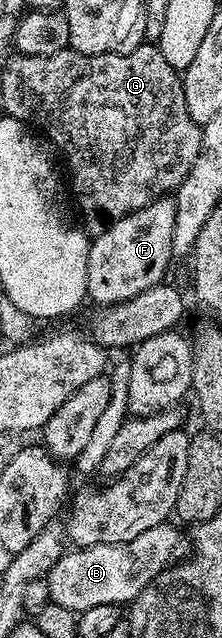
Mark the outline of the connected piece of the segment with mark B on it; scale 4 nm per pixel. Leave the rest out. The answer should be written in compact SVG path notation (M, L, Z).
M172 523L150 527L150 531L142 531L142 535L126 543L73 548L54 563L46 578L52 596L51 604L73 609L77 615L102 603L127 606L162 570L184 560L189 552L189 538L182 530L175 529Z

